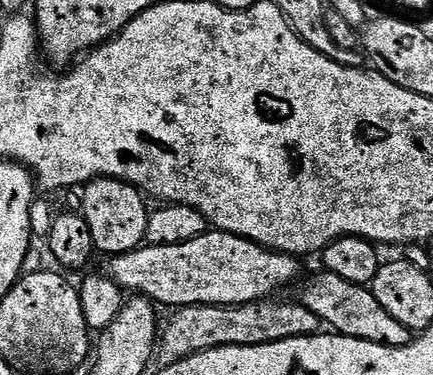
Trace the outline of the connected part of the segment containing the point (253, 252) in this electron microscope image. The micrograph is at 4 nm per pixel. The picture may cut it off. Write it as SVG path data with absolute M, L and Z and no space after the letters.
M210 229L194 239L157 241L154 247L149 246L142 245L126 255L112 256L108 260L107 274L126 292L136 293L162 308L176 309L200 303L234 307L276 296L276 291L298 282L298 260L294 256L260 247L250 239L226 231Z

